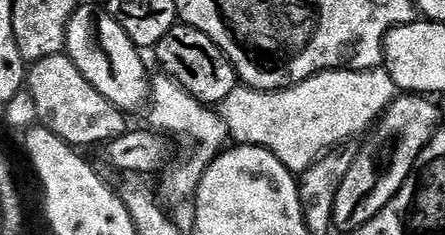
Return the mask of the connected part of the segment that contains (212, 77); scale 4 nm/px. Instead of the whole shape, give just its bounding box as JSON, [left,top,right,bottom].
[156,24,239,107]

